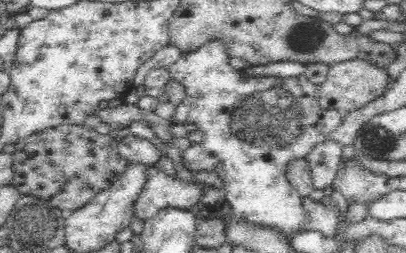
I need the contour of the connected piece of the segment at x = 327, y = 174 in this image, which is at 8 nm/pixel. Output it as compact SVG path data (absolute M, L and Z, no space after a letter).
M328 139L313 147L306 159L310 165L312 190L324 190L327 186L332 186L343 163L342 147Z

